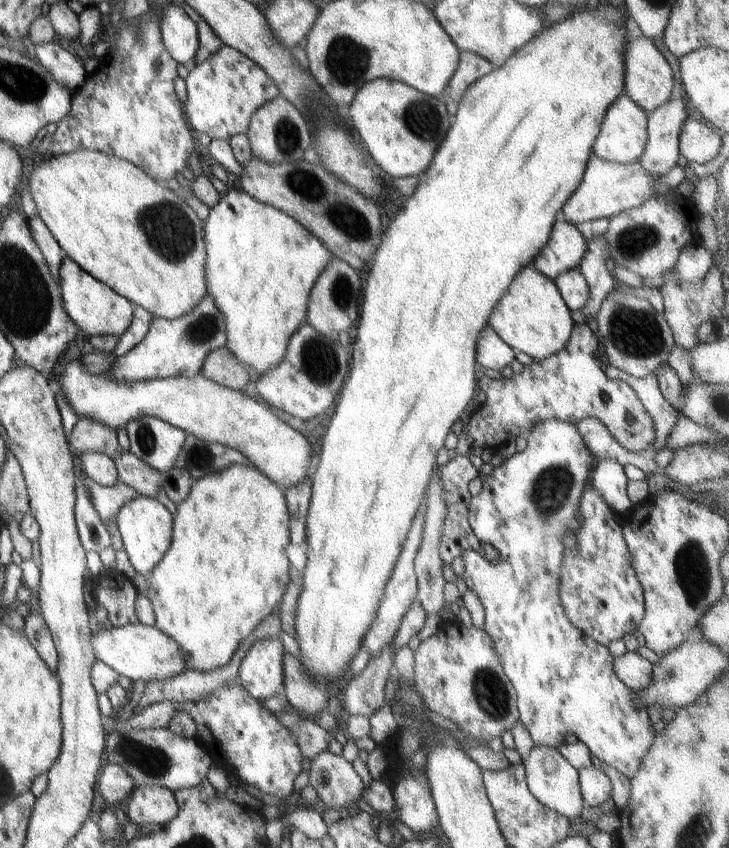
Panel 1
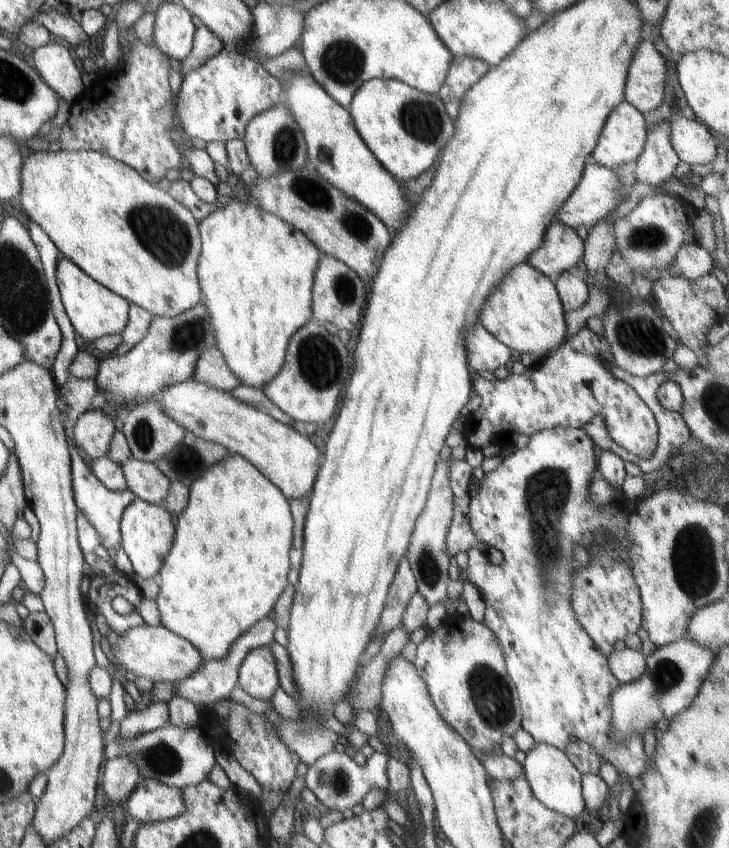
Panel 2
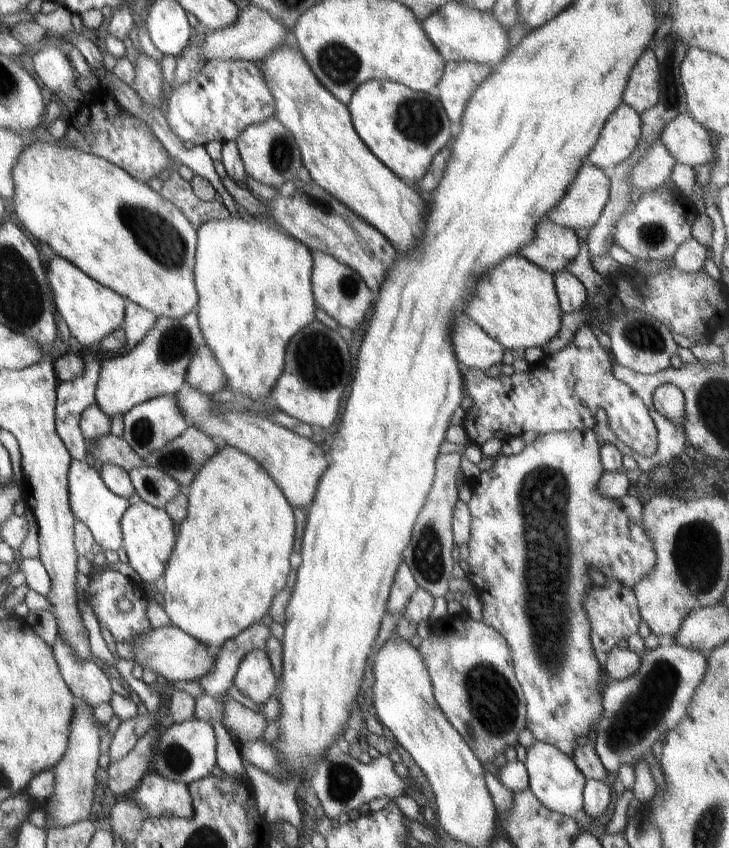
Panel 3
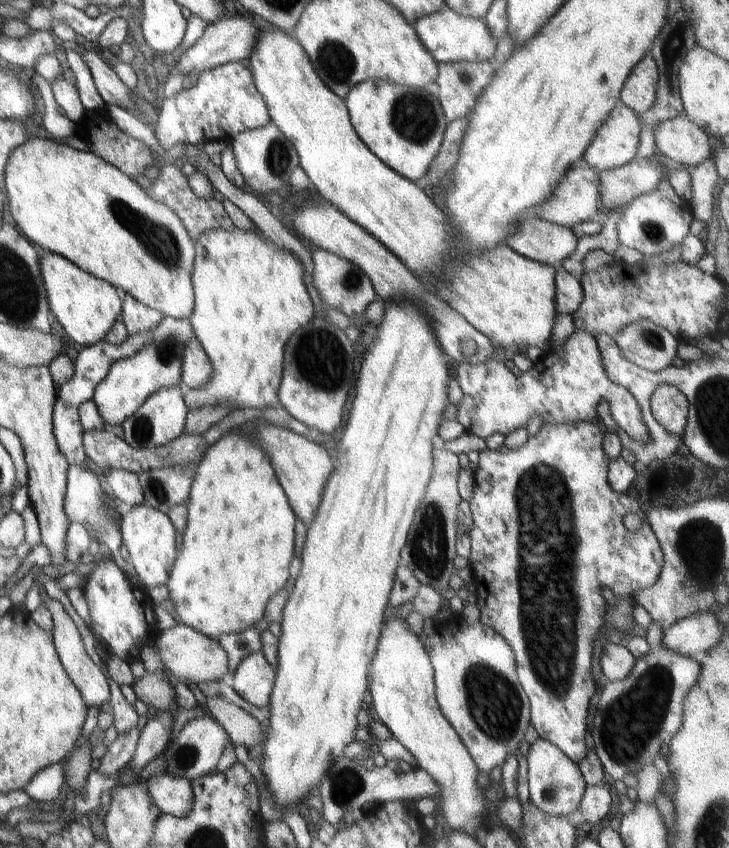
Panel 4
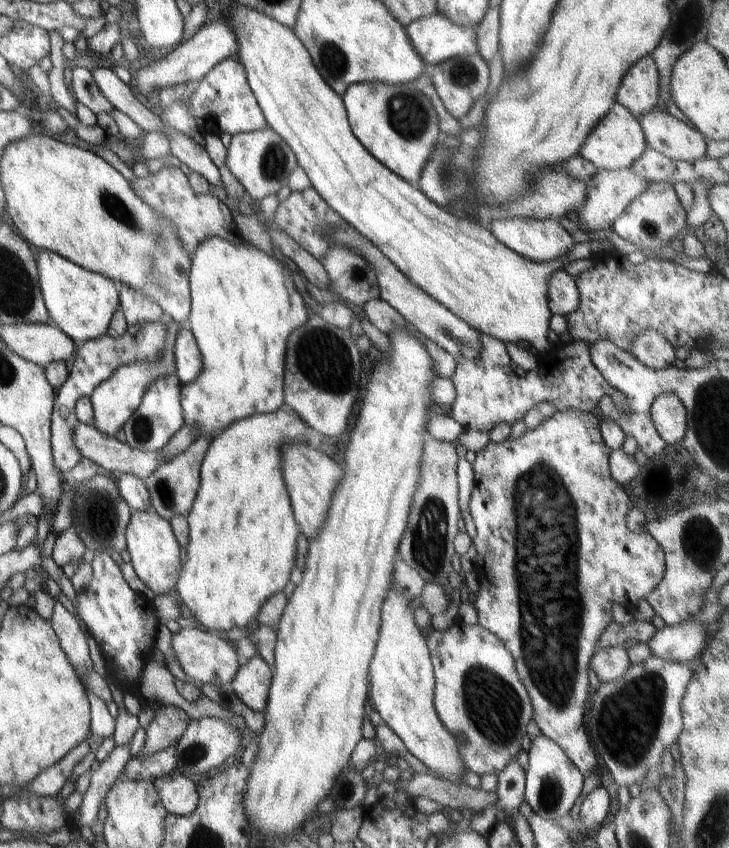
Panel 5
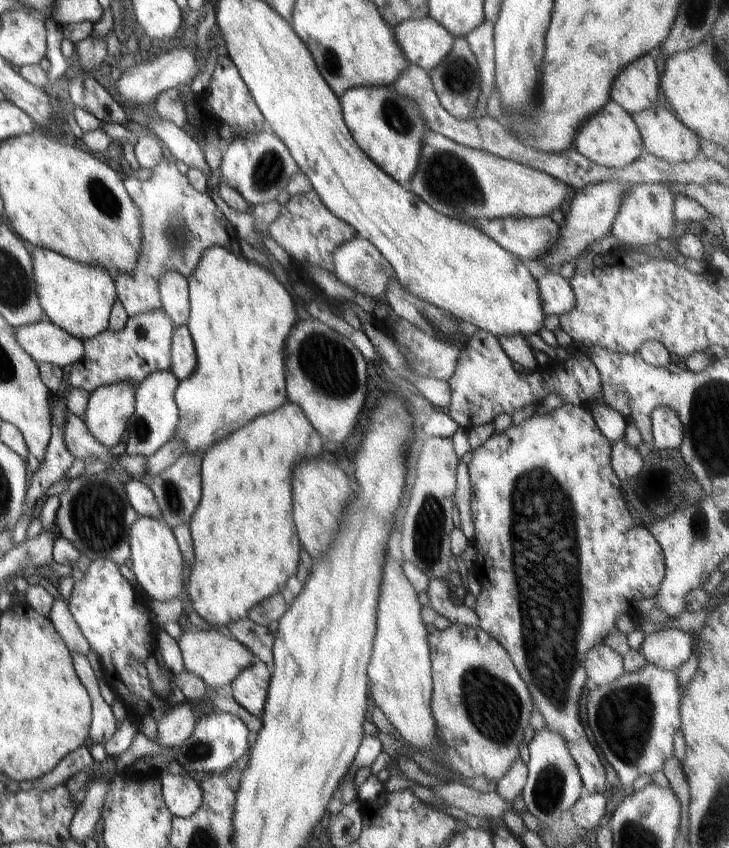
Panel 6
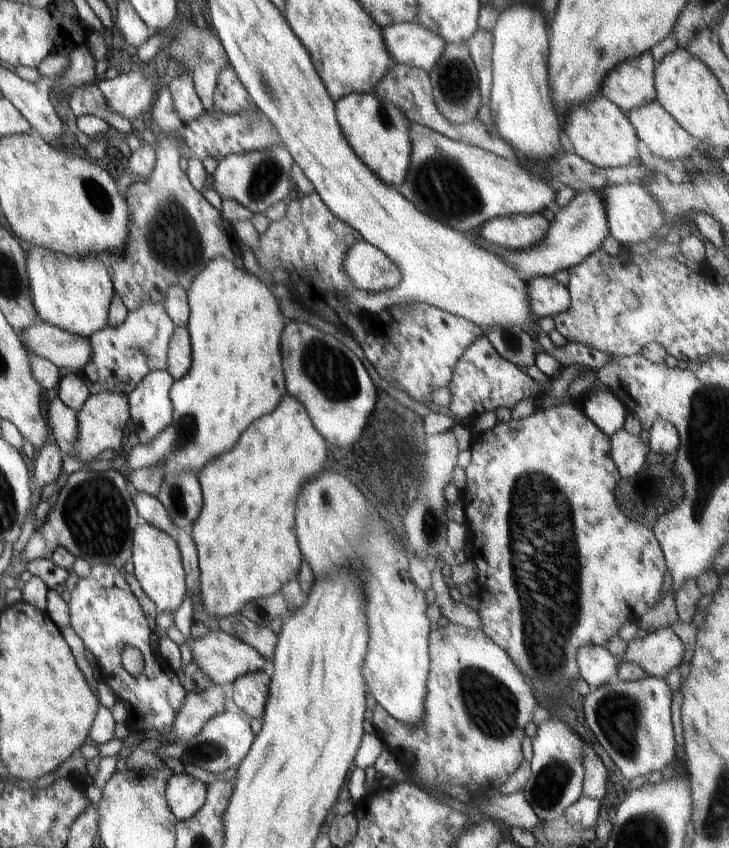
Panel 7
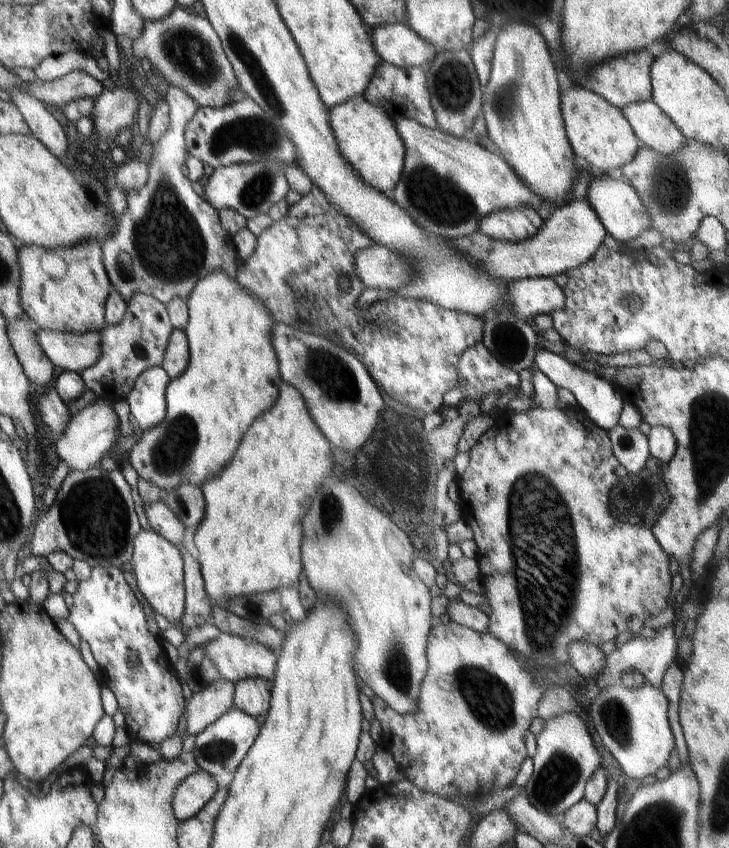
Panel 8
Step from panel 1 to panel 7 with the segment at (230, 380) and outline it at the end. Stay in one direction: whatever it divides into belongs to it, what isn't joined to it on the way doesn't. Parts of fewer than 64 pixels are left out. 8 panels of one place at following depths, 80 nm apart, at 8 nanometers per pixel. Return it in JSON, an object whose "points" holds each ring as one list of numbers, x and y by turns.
{"points":[[175,327,169,342,167,367,165,368,177,381,191,367,191,342,187,328]]}

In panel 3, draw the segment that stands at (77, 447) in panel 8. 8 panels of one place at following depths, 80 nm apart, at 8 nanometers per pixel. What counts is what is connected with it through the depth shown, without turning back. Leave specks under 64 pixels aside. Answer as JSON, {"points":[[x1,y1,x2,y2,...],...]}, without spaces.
{"points":[[187,314,179,319,157,317,154,328,128,353,101,360,95,404,112,420,147,400,175,395,185,382,185,374,196,350,205,345,197,316]]}

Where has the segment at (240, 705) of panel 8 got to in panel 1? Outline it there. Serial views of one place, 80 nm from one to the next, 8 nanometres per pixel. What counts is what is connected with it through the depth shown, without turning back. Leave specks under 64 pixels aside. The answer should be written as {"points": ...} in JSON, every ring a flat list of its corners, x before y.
{"points":[[279,637,258,640,246,651,238,677,246,692,256,700,266,700,282,692,284,651]]}

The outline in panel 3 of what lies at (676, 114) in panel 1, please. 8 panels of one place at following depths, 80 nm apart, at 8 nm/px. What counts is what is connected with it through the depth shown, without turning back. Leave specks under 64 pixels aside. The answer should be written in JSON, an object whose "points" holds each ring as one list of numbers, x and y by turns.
{"points":[[661,139,648,147,647,155,637,162,630,172,629,186,632,195,654,191,656,186,666,185,671,178,675,158,668,152]]}

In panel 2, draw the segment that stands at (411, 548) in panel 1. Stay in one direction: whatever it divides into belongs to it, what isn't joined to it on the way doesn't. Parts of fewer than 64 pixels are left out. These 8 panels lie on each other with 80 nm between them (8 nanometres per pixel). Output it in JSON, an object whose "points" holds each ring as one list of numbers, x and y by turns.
{"points":[[406,554,400,559,388,591,387,603,382,611,379,623,376,625,372,640,379,635,386,636,393,628,402,624,406,607,416,592,417,582]]}

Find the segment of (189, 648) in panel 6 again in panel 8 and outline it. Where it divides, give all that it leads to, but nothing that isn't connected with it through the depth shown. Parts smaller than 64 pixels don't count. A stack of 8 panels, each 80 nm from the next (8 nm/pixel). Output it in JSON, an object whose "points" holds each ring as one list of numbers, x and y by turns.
{"points":[[221,632,217,639,203,646,222,678,235,683,245,678,272,681,277,656,265,644]]}

